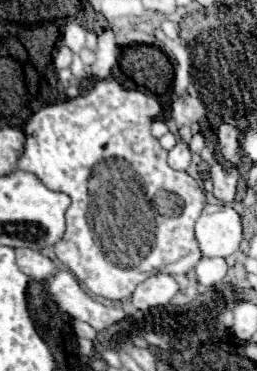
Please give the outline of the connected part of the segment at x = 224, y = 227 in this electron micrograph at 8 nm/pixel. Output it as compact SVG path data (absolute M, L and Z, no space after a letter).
M207 204L195 224L195 238L203 256L231 256L241 242L241 218L225 204Z

